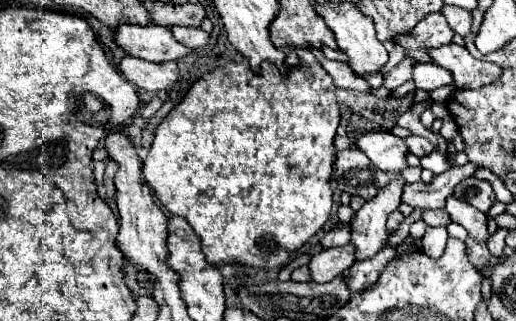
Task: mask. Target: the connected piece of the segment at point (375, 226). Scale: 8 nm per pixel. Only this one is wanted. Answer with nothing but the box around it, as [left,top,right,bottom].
[351,175,403,259]

